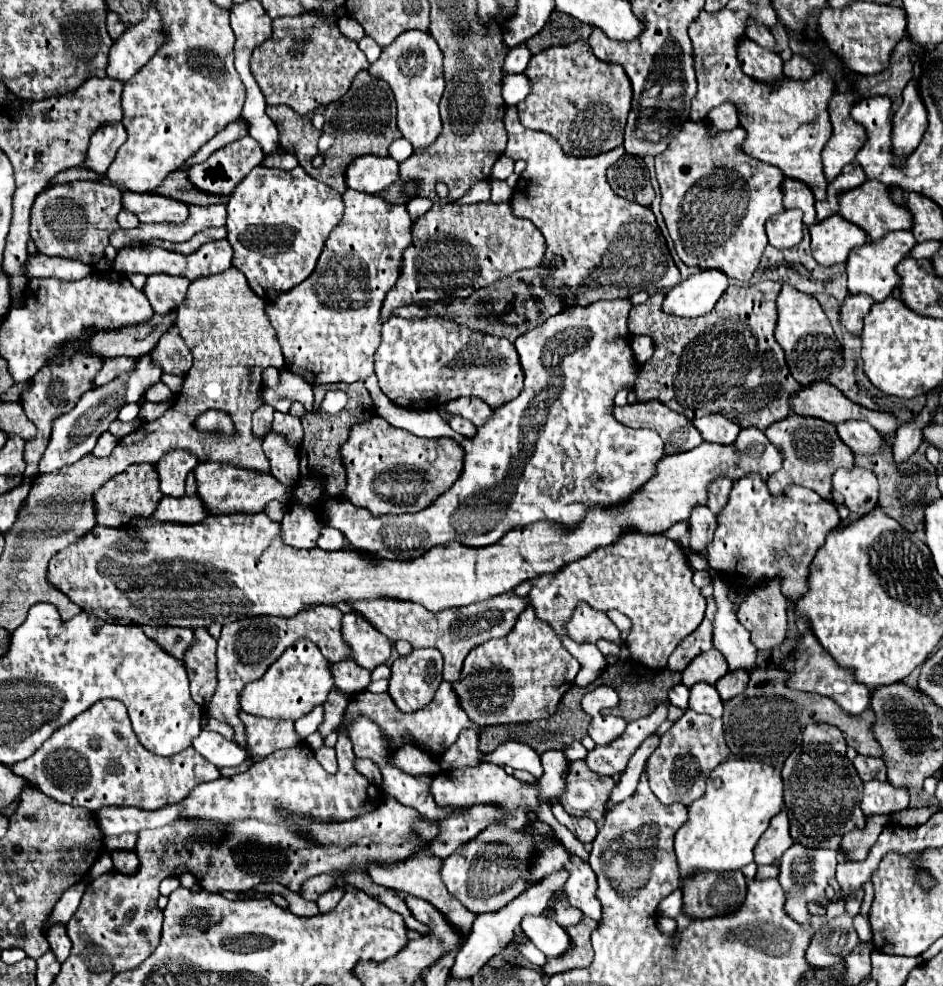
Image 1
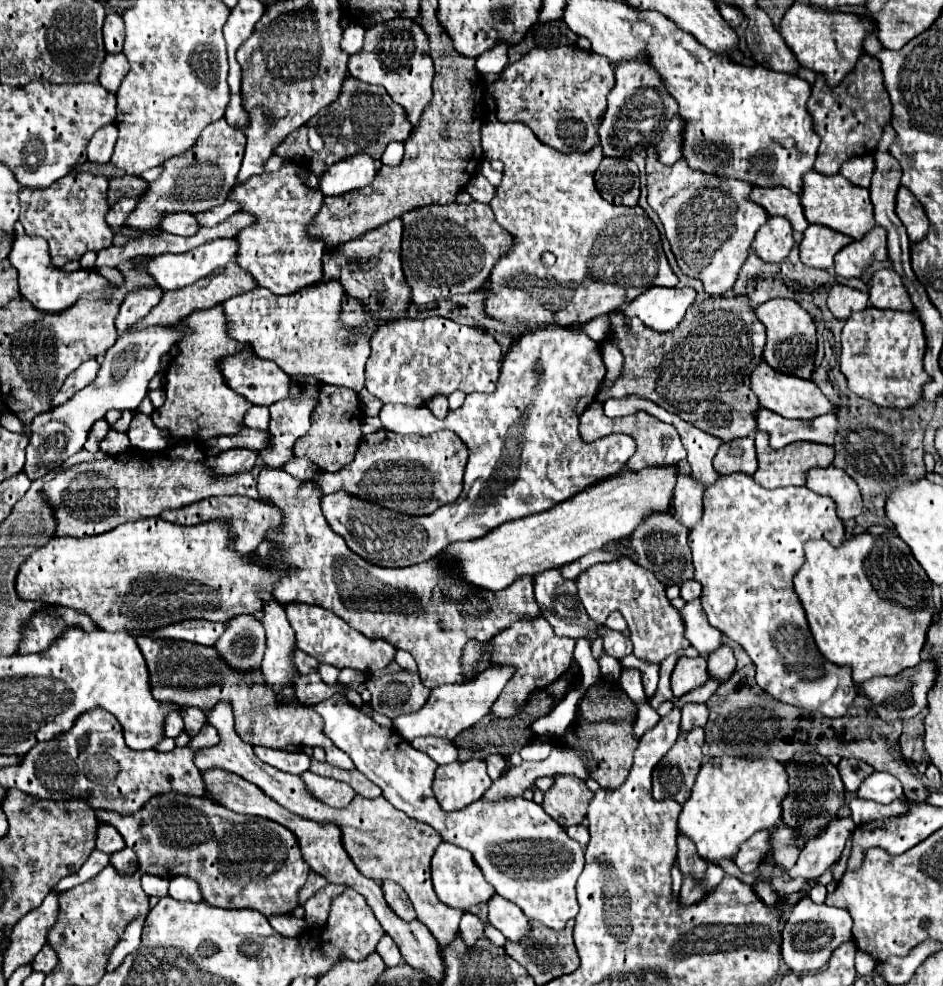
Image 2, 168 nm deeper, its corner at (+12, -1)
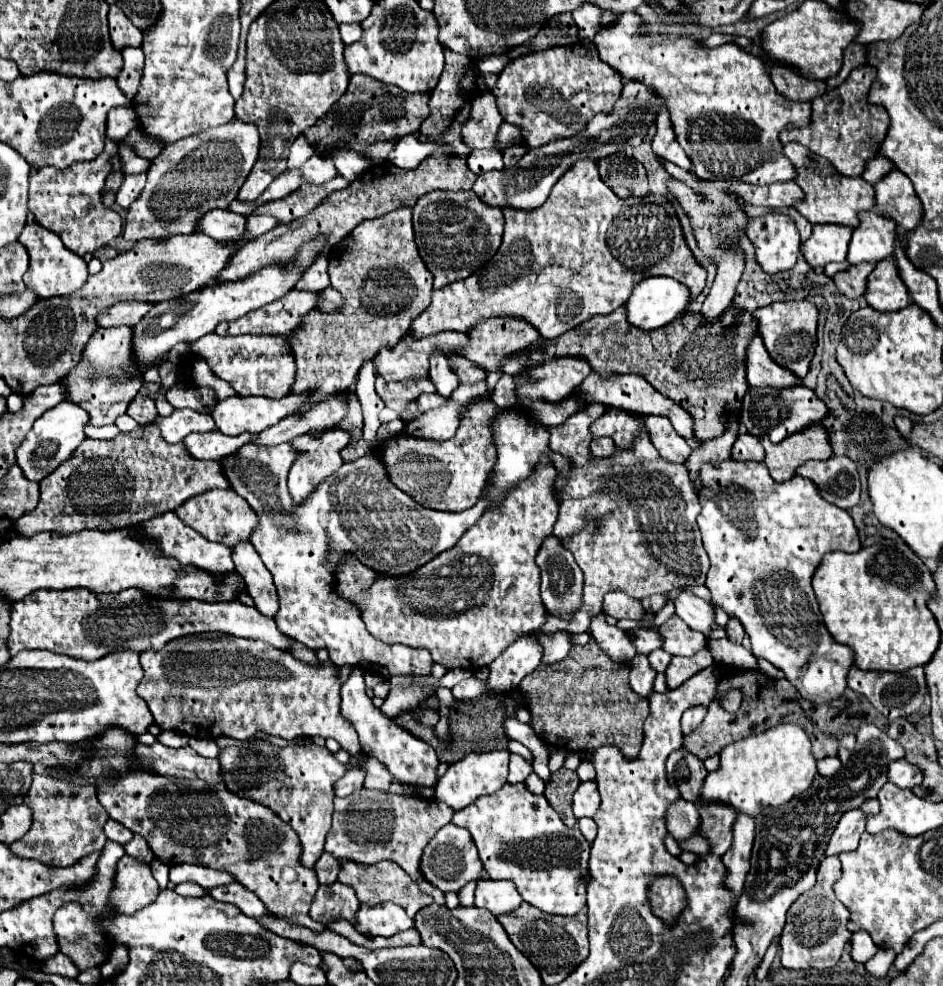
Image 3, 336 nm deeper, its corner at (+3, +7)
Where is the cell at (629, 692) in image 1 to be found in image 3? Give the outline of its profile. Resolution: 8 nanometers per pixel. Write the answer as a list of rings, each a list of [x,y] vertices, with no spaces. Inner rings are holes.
[[[519,690],[513,692],[513,696],[505,696],[505,706],[501,706],[495,698],[491,696],[483,696],[483,698],[475,698],[475,702],[453,702],[451,708],[449,708],[449,734],[451,734],[451,742],[441,742],[435,734],[435,726],[425,726],[421,720],[419,720],[419,714],[421,710],[425,708],[439,708],[439,700],[435,696],[431,696],[429,700],[421,702],[415,710],[409,710],[409,712],[403,712],[399,716],[395,716],[395,724],[397,726],[403,726],[403,730],[409,730],[415,738],[421,738],[423,742],[427,742],[429,746],[435,748],[437,752],[437,758],[439,762],[447,762],[447,764],[453,764],[457,760],[461,760],[463,756],[471,754],[471,752],[493,752],[493,750],[507,750],[507,734],[503,730],[503,716],[505,712],[509,710],[509,714],[515,714],[515,700],[525,704],[523,696]]]

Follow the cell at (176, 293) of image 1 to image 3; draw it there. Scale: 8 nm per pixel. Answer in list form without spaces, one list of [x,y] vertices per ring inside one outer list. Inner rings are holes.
[[[117,302],[109,310],[103,310],[99,318],[95,320],[99,328],[111,328],[111,326],[135,326],[147,312],[151,310],[149,302]]]

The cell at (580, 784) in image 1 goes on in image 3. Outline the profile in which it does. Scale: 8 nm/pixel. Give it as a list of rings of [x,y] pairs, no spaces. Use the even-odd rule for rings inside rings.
[[[559,768],[557,772],[551,774],[549,782],[545,784],[545,792],[543,792],[547,802],[559,812],[559,816],[563,818],[563,822],[569,828],[573,828],[577,824],[577,820],[573,818],[573,812],[571,812],[571,798],[573,798],[573,792],[577,790],[577,786],[579,786],[577,772]]]

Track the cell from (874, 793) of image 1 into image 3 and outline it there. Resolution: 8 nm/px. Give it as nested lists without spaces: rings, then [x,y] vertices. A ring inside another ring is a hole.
[[[905,758],[891,762],[889,766],[889,782],[897,784],[899,788],[913,788],[923,782],[923,772],[917,766],[911,766]]]

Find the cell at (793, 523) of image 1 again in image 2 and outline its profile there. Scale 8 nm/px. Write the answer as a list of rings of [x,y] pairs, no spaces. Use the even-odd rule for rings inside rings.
[[[742,472],[720,476],[718,482],[704,492],[704,516],[694,530],[690,530],[688,542],[692,548],[694,578],[702,584],[702,606],[712,626],[724,636],[742,644],[746,654],[756,664],[758,686],[772,694],[776,700],[804,708],[808,712],[820,712],[830,718],[844,716],[850,702],[856,698],[856,686],[848,666],[836,666],[822,658],[814,638],[808,630],[804,608],[794,592],[792,578],[804,562],[804,542],[824,538],[832,546],[840,546],[844,538],[844,526],[836,516],[836,506],[830,498],[814,494],[806,486],[802,488],[774,488],[768,490]]]

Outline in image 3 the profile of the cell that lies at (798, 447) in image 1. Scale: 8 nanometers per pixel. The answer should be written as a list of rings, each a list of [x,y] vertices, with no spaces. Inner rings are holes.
[[[807,426],[799,434],[791,434],[779,444],[773,444],[767,436],[761,436],[765,448],[765,464],[775,482],[789,480],[795,470],[807,460],[827,460],[833,456],[827,432],[823,426]]]

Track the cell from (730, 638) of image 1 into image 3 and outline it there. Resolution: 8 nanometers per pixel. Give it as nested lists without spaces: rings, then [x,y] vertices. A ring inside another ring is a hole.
[[[681,592],[675,600],[675,614],[691,628],[703,634],[709,634],[709,630],[715,626],[713,624],[713,608],[701,600],[699,596],[695,596],[693,592]]]

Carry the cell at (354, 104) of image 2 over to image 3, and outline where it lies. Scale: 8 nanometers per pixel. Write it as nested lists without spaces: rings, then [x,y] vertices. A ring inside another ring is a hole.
[[[353,76],[347,88],[347,94],[343,94],[343,98],[339,98],[339,102],[335,102],[335,106],[331,106],[331,110],[319,120],[315,122],[315,126],[311,126],[311,130],[307,130],[307,140],[309,144],[317,150],[317,152],[327,152],[333,154],[339,148],[351,148],[351,150],[365,150],[369,144],[373,144],[375,140],[393,140],[393,138],[403,138],[405,134],[415,134],[419,132],[421,122],[431,114],[429,112],[429,96],[431,94],[407,94],[391,84],[383,84],[371,76]]]

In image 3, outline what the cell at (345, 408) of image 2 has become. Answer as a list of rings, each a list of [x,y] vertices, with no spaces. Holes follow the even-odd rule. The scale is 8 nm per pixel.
[[[349,394],[349,414],[339,422],[335,424],[335,428],[343,428],[343,430],[349,430],[353,440],[359,440],[361,434],[361,424],[363,424],[363,416],[361,416],[361,406],[359,406],[359,400],[355,398],[355,394]]]

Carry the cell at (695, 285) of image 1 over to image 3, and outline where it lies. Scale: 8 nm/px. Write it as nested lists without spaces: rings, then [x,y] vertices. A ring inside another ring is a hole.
[[[643,278],[631,292],[631,298],[625,302],[629,324],[647,332],[663,328],[681,314],[681,310],[687,306],[687,298],[687,286],[673,278]]]

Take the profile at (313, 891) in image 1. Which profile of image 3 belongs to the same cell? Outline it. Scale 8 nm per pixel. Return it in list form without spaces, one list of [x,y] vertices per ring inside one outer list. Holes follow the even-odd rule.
[[[323,852],[315,864],[315,874],[317,874],[319,884],[333,884],[337,880],[339,868],[341,868],[341,862],[337,858],[333,858],[331,854]]]

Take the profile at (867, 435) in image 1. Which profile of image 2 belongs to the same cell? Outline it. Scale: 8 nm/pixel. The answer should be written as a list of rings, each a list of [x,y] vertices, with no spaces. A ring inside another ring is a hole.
[[[762,408],[756,412],[756,424],[758,424],[758,430],[764,430],[770,434],[772,448],[782,448],[798,440],[832,446],[838,418],[834,414],[824,414],[812,420],[786,420],[774,414],[772,410]]]

